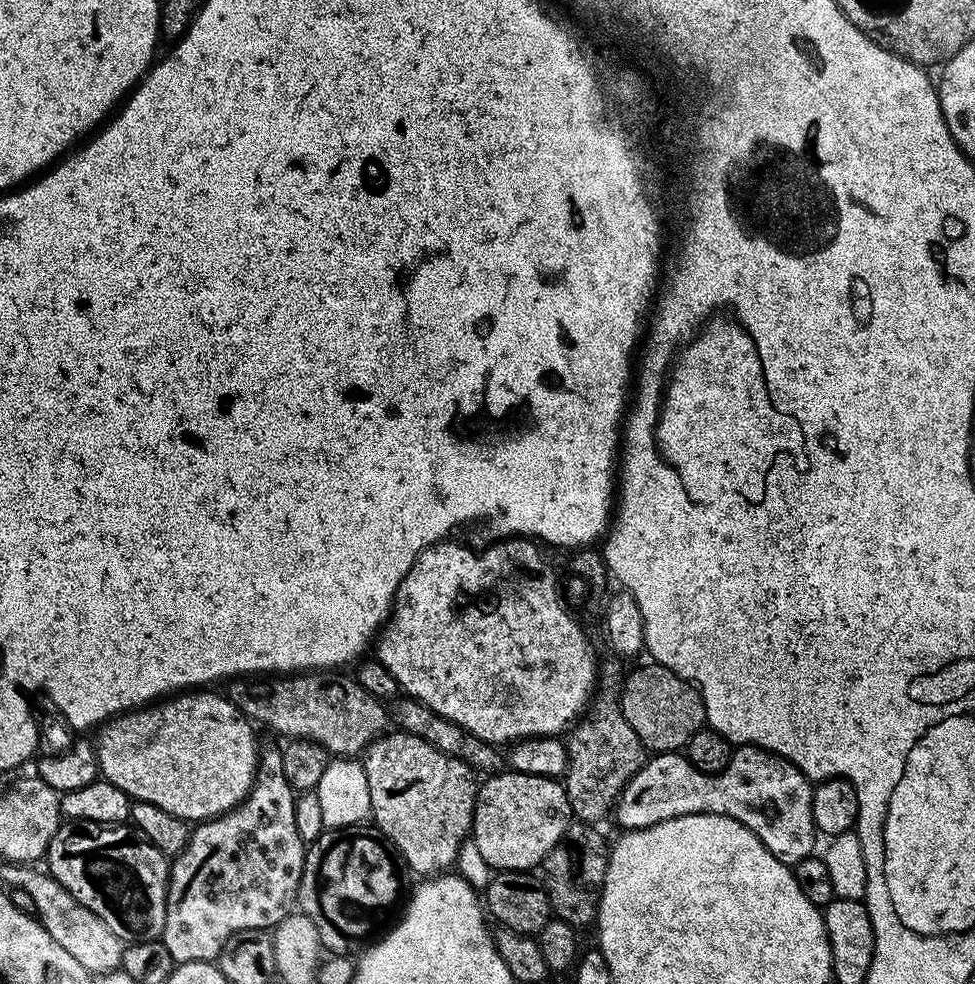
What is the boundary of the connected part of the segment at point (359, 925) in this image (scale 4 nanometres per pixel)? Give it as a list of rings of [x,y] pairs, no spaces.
[[[311,843],[307,845],[304,853],[302,878],[300,879],[298,890],[296,891],[299,911],[305,912],[310,918],[310,922],[318,922],[318,938],[320,939],[325,953],[334,956],[346,956],[359,953],[365,946],[371,945],[377,933],[379,933],[381,929],[393,919],[392,911],[394,911],[397,905],[399,905],[406,896],[405,881],[402,879],[402,876],[392,876],[392,880],[394,880],[394,892],[392,892],[392,898],[386,900],[386,902],[382,902],[382,904],[370,904],[368,900],[372,900],[372,874],[368,874],[368,876],[370,876],[370,878],[368,878],[368,890],[364,888],[364,892],[360,894],[358,900],[352,900],[352,898],[340,898],[340,900],[338,900],[338,924],[336,924],[336,926],[330,926],[330,924],[324,926],[322,904],[316,900],[316,892],[312,892],[312,886],[314,886],[314,874],[316,874],[316,868],[318,868],[320,854],[322,854],[322,852],[324,852],[324,846],[313,846]]]

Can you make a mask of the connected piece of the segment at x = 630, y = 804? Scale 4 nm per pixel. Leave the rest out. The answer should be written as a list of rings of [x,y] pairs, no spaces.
[[[740,746],[733,751],[730,762],[720,772],[699,772],[688,761],[687,755],[677,752],[662,752],[645,759],[643,766],[630,778],[630,782],[620,791],[620,797],[614,801],[614,817],[621,829],[649,828],[663,820],[673,820],[679,816],[710,814],[711,816],[729,816],[742,826],[749,828],[761,842],[778,858],[789,866],[813,855],[818,839],[818,831],[811,814],[811,798],[814,784],[803,776],[789,760],[784,760],[764,748]]]

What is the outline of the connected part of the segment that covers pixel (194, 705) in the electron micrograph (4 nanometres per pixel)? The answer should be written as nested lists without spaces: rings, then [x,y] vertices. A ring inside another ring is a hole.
[[[200,690],[195,694],[173,694],[159,702],[153,702],[131,712],[121,712],[120,715],[113,716],[107,724],[99,729],[100,737],[95,737],[96,761],[100,767],[100,776],[109,780],[114,786],[118,786],[118,790],[125,792],[133,801],[150,802],[150,806],[158,806],[158,810],[166,810],[166,814],[174,814],[189,822],[203,822],[213,820],[215,816],[223,816],[224,813],[232,811],[237,804],[247,800],[248,792],[256,780],[256,765],[260,762],[260,752],[258,747],[256,748],[255,730],[257,731],[253,721],[249,720],[240,709],[235,708],[227,695],[215,696],[212,690]]]

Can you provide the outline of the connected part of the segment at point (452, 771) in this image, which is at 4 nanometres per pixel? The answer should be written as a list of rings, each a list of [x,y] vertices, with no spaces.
[[[399,730],[389,731],[373,740],[363,753],[362,763],[366,786],[370,786],[371,819],[375,827],[400,851],[403,863],[421,872],[421,877],[447,873],[455,865],[458,850],[462,842],[469,839],[472,830],[478,787],[477,781],[472,781],[473,769],[458,758],[442,754],[442,750],[430,746],[430,742],[422,742],[422,738],[414,738],[414,734]]]

